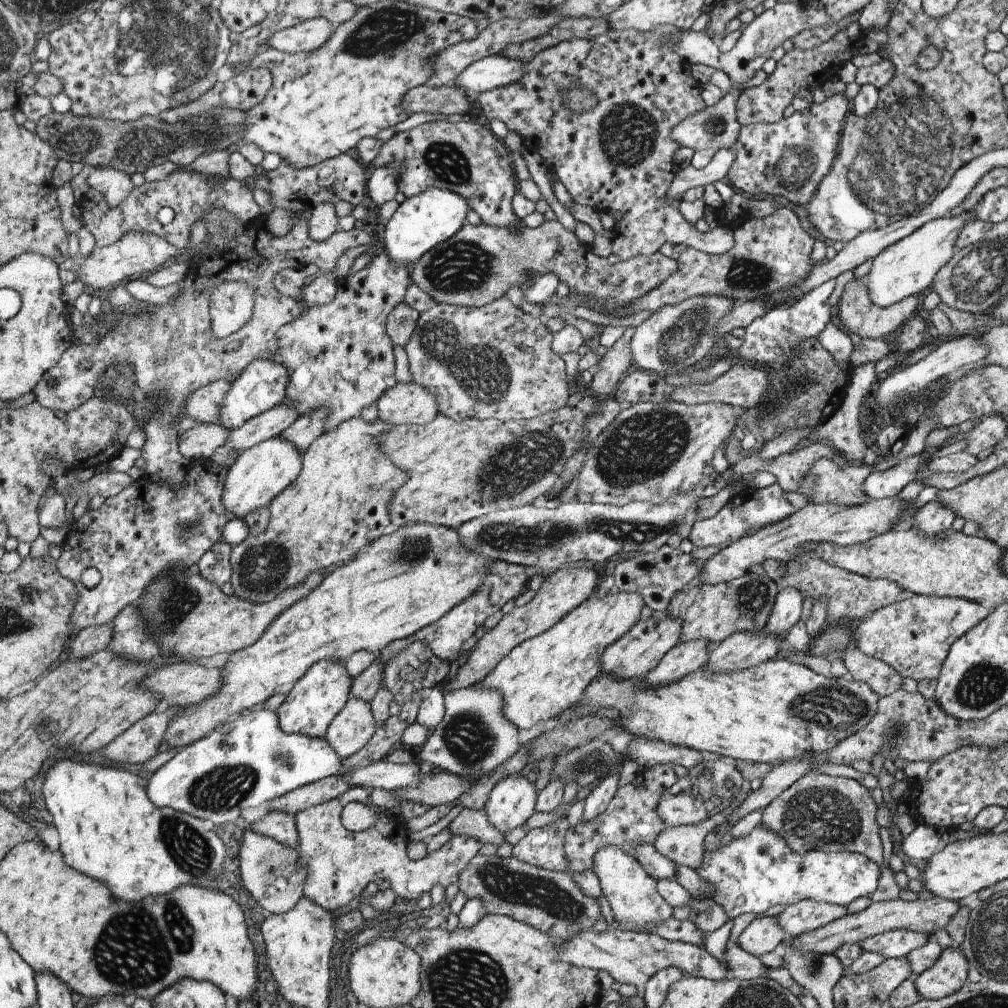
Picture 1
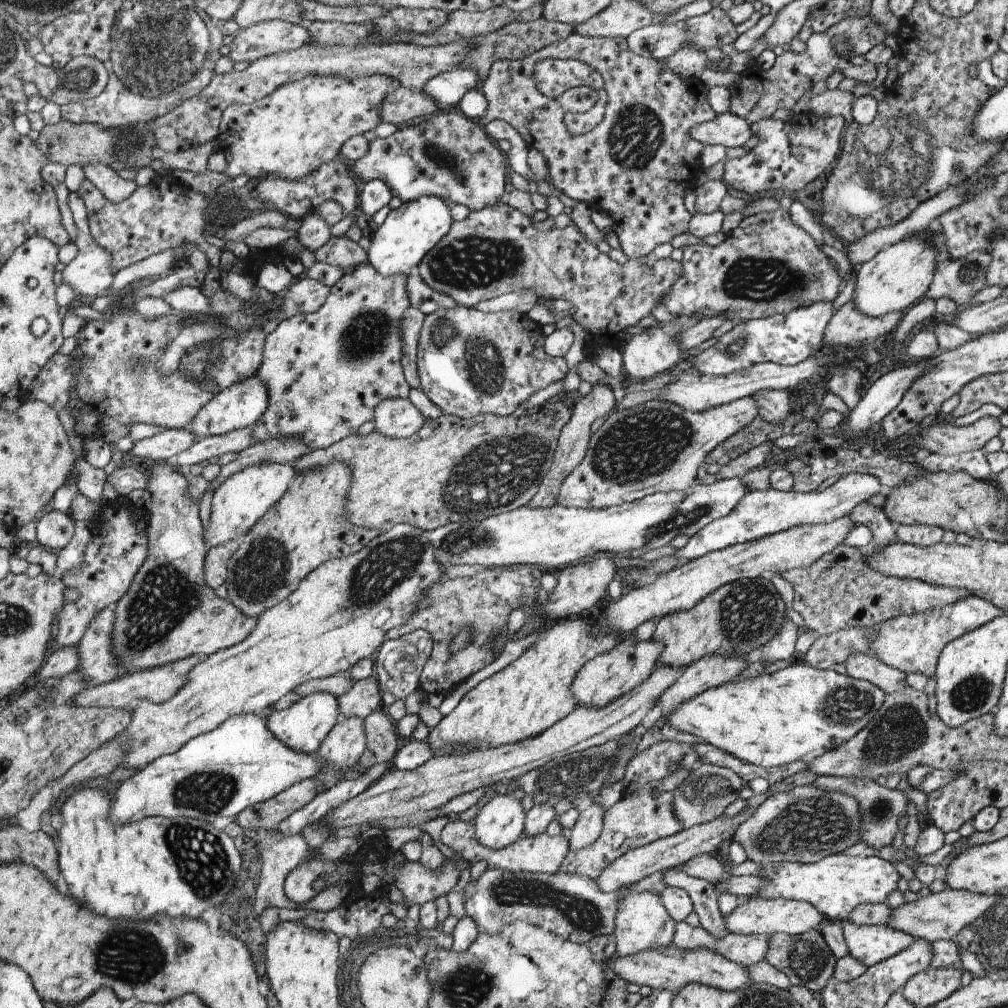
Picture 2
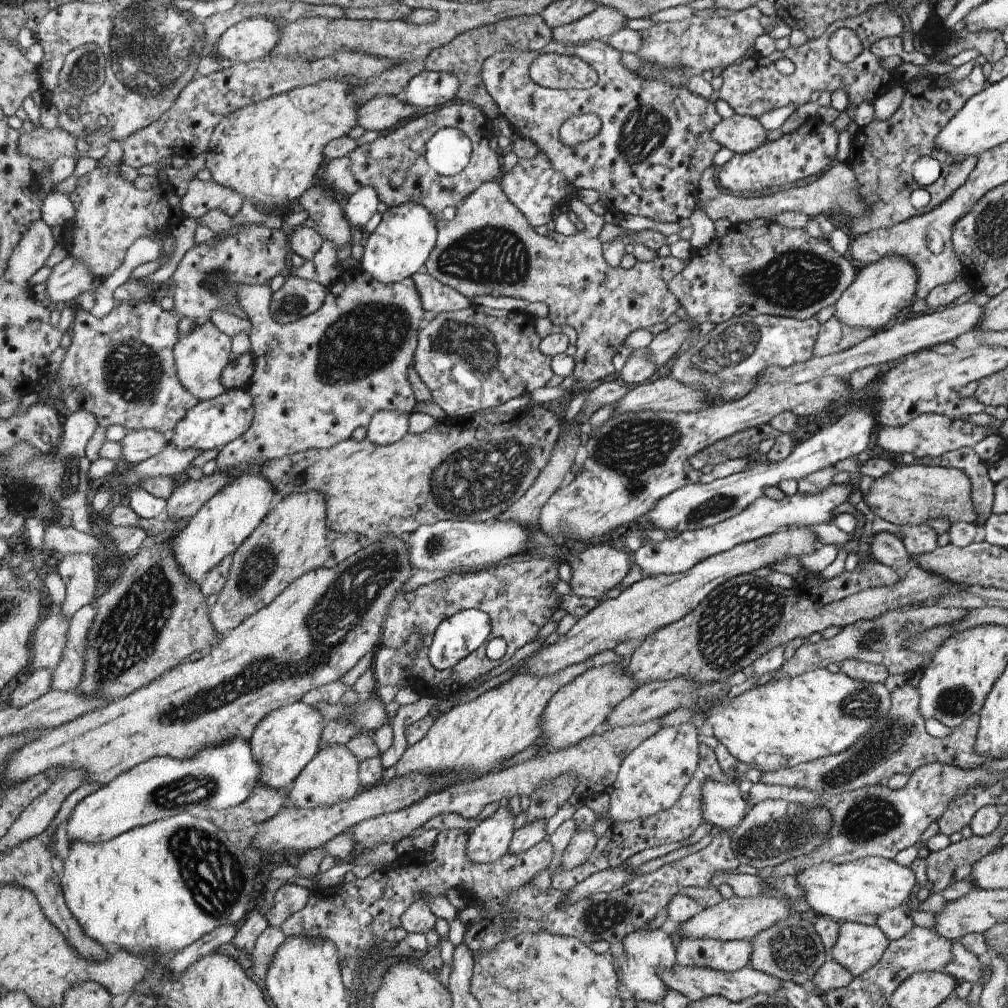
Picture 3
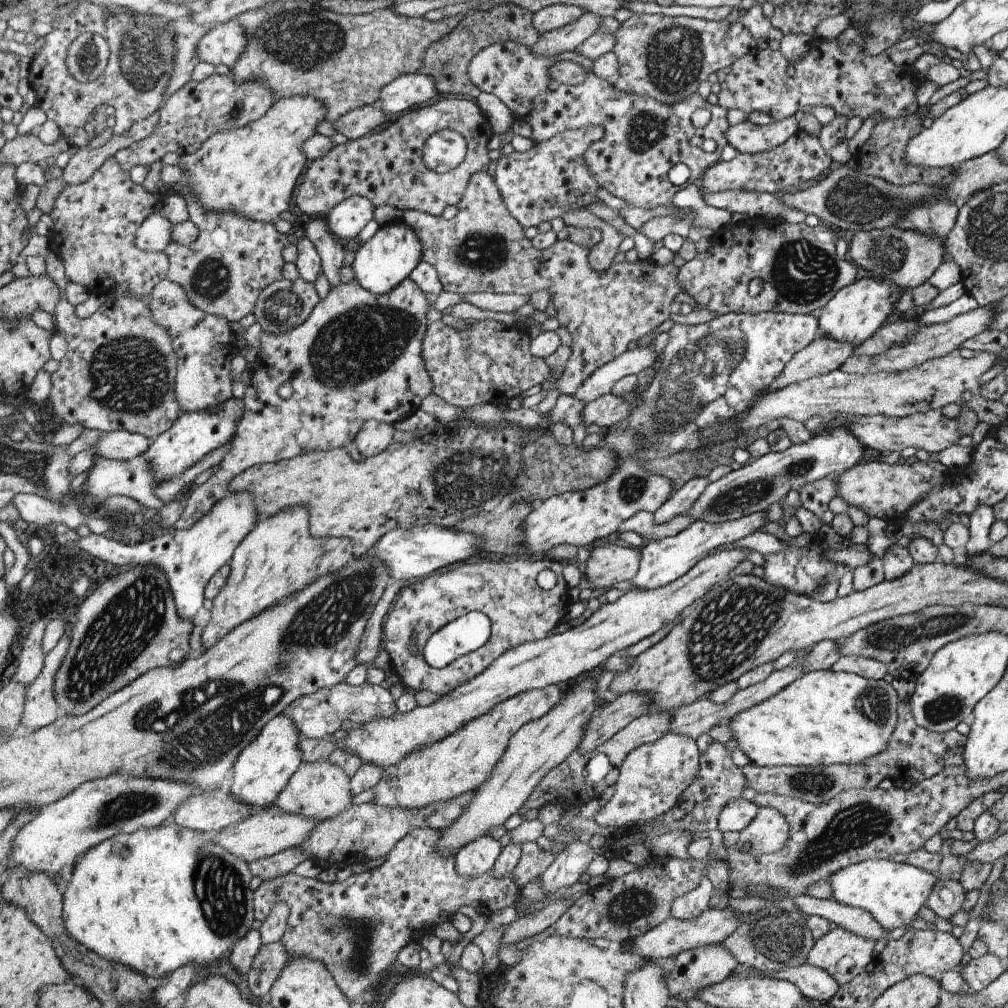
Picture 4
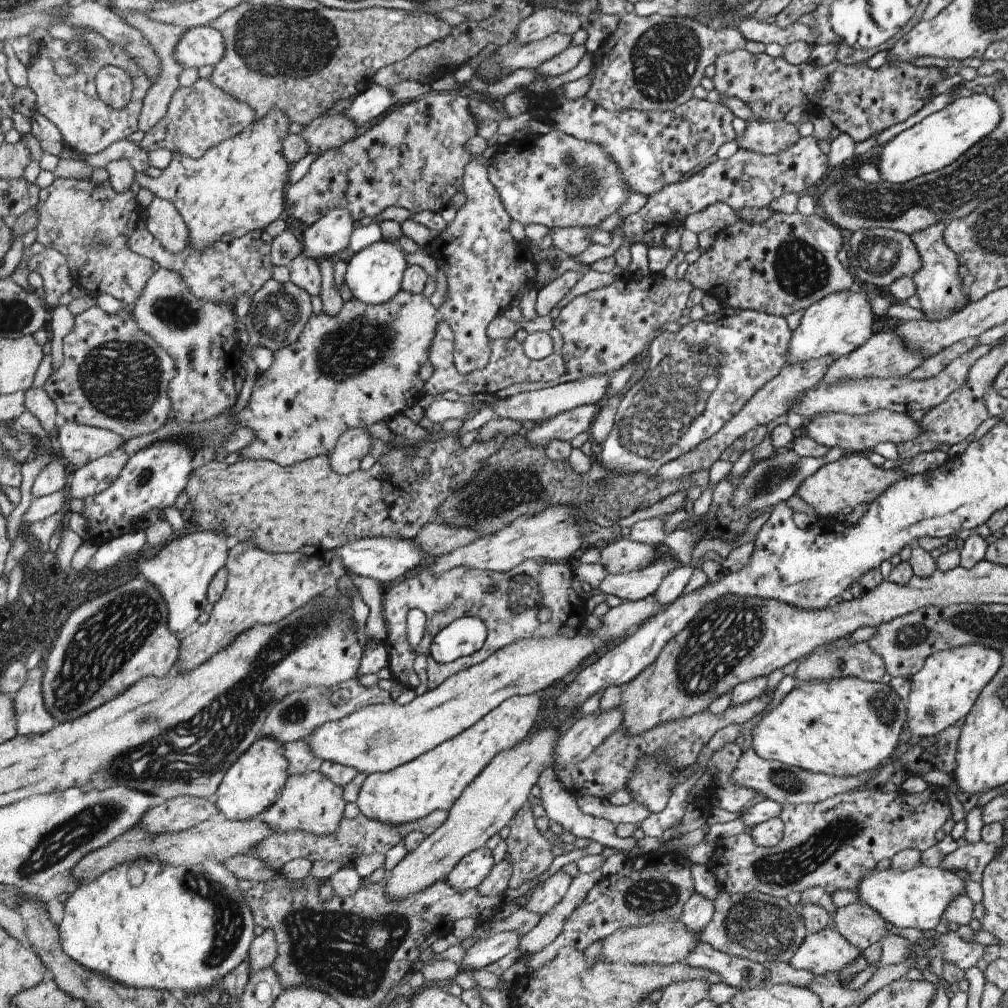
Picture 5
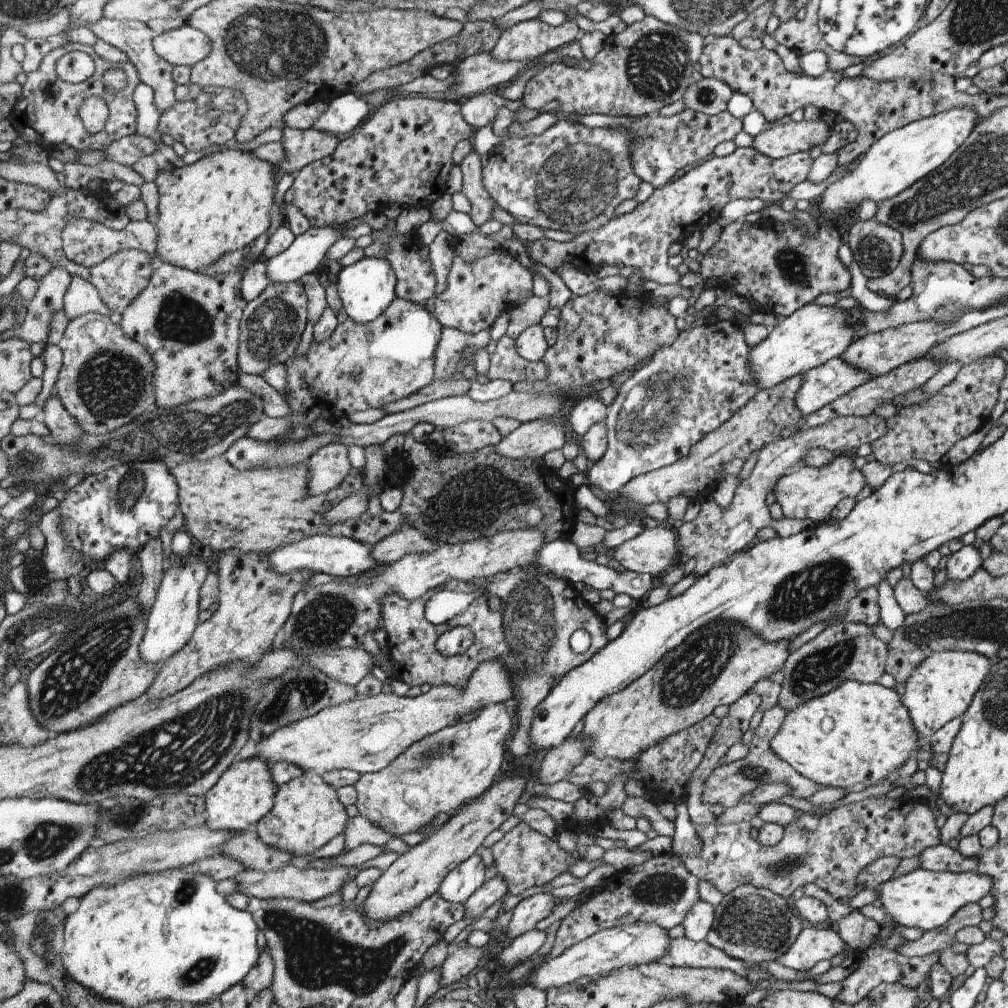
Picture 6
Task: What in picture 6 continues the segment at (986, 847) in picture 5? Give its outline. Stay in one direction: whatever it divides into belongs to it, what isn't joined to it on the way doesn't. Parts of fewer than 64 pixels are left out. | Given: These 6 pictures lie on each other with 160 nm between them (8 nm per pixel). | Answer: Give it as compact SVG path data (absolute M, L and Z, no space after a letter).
M939 844L930 848L925 848L923 852L917 854L919 856L919 864L917 869L927 870L931 872L972 872L976 871L977 859L965 858L959 856L959 852L951 850L949 846Z

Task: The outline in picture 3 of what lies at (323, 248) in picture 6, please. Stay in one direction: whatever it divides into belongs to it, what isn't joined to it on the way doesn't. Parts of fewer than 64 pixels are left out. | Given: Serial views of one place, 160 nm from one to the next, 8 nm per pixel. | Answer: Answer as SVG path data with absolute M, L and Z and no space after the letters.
M373 187L360 188L355 194L344 200L344 211L352 225L364 229L366 224L375 216L381 199L378 190Z

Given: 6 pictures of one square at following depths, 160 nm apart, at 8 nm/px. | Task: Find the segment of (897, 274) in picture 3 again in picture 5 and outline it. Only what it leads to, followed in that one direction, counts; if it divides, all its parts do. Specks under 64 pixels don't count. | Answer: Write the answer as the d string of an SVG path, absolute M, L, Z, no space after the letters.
M848 289L825 296L815 304L807 306L797 328L791 330L785 364L817 360L824 356L836 359L850 354L872 336L871 322L873 314L869 308L869 299L863 290Z

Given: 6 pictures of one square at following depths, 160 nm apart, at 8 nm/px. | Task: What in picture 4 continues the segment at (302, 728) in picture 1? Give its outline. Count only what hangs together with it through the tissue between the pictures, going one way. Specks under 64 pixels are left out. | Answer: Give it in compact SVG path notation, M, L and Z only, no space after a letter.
M279 715L273 718L266 728L263 728L257 740L249 744L239 756L227 783L229 792L237 800L253 808L259 808L259 806L267 808L273 805L276 799L286 791L291 778L304 764L303 750L299 746L302 740L299 728L290 717Z

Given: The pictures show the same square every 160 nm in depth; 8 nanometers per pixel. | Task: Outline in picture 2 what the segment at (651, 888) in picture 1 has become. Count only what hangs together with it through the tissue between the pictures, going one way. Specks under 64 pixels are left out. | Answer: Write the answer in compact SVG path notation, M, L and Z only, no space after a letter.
M631 884L620 886L616 890L616 911L614 912L613 936L615 954L620 957L635 954L649 947L664 947L672 944L674 920L667 914L660 897L651 891L634 891Z

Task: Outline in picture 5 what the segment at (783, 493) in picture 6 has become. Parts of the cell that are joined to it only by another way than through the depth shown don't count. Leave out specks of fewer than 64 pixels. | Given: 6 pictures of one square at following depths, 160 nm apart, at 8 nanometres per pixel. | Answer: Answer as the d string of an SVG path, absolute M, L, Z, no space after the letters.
M846 452L840 460L829 462L825 466L821 466L817 472L813 472L811 476L807 476L797 486L794 494L813 508L816 517L836 518L840 510L846 506L853 509L857 504L863 504L863 502L869 505L871 500L875 500L877 496L881 496L881 492L885 492L889 488L889 484L903 480L905 476L908 474L901 470L877 468L870 464L868 458L863 458L857 453Z

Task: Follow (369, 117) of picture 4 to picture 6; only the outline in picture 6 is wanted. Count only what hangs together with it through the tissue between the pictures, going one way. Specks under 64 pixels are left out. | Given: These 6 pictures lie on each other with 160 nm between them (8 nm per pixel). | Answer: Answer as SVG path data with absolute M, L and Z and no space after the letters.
M287 128L283 146L285 146L285 160L279 164L280 172L295 174L309 164L331 156L339 147L339 138L327 132L319 132L315 128L308 130Z

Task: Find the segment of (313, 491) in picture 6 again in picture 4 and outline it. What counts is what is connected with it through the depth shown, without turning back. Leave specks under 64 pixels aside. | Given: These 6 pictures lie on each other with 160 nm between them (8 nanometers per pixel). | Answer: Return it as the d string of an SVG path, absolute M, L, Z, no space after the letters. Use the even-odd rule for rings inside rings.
M354 278L347 284L332 288L303 326L285 334L264 332L258 359L252 366L255 372L243 398L245 414L239 422L231 452L208 481L189 491L185 511L173 529L193 528L219 500L229 495L231 480L249 468L297 458L307 452L349 447L350 442L355 442L354 446L365 458L378 456L387 450L396 431L392 424L418 410L421 400L433 392L422 358L422 340L429 324L426 316L429 310L426 294L409 278L383 295L369 292ZM283 382L288 382L293 388L290 398L279 396Z

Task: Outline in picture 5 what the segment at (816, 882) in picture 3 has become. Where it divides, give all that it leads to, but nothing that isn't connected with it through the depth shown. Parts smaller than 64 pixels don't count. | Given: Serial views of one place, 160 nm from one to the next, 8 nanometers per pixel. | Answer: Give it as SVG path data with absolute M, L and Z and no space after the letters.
M925 865L904 872L891 868L869 870L859 880L855 891L859 896L858 903L869 906L896 931L901 928L916 928L920 931L933 929L943 921L942 914L947 904L951 904L951 900L959 894L966 894L964 881L956 874Z

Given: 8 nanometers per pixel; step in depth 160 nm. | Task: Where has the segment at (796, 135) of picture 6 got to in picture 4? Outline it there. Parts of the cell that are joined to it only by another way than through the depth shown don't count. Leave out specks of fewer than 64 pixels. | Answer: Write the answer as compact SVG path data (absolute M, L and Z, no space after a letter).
M792 115L765 125L751 124L746 119L735 126L729 125L723 136L726 145L731 146L736 153L751 155L777 148L796 131L798 122Z

